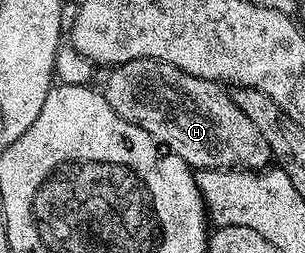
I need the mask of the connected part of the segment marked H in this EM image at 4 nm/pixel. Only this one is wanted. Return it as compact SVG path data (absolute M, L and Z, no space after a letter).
M141 58L128 60L124 64L113 67L106 78L104 93L108 104L128 124L136 124L144 128L169 153L180 156L195 171L200 170L265 170L271 165L272 155L268 148L268 140L256 132L256 124L236 108L236 104L225 85L204 80L200 76L192 76L164 60Z

